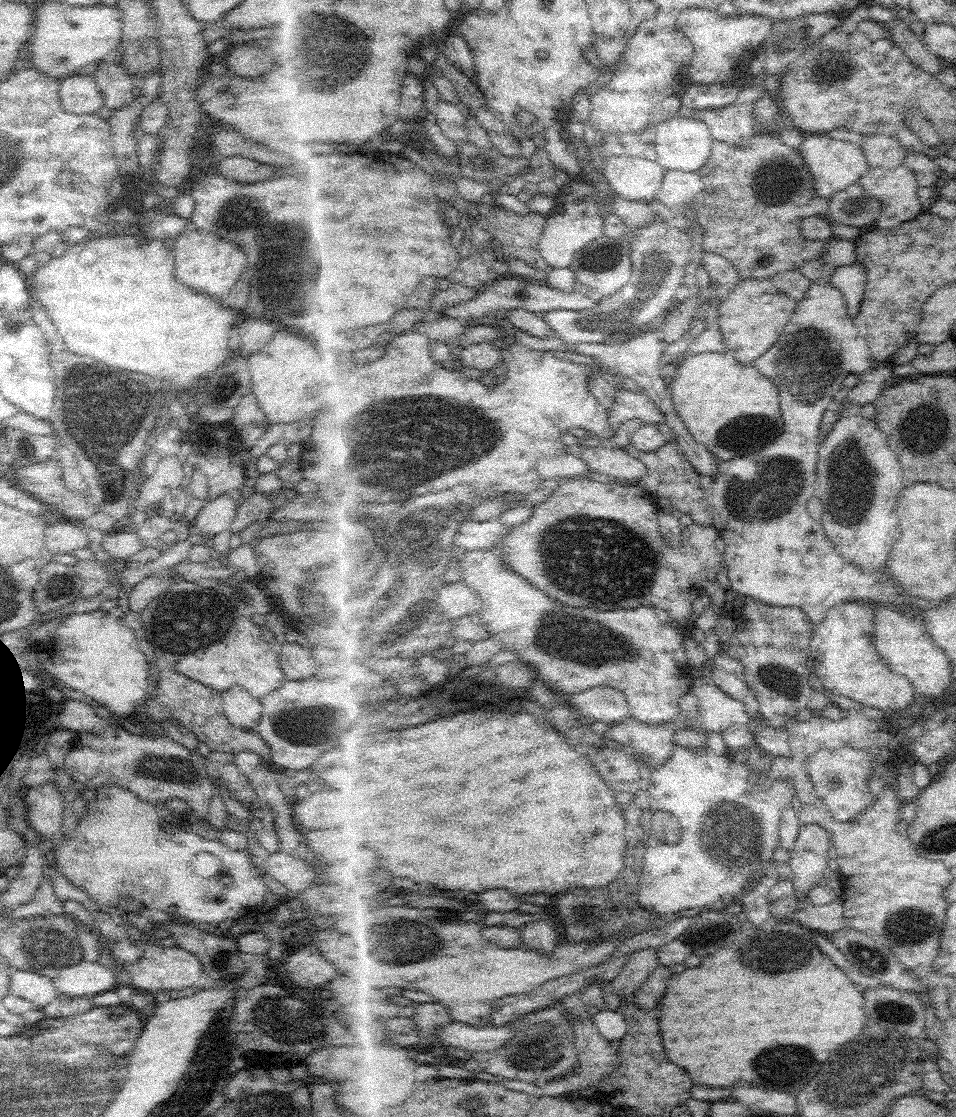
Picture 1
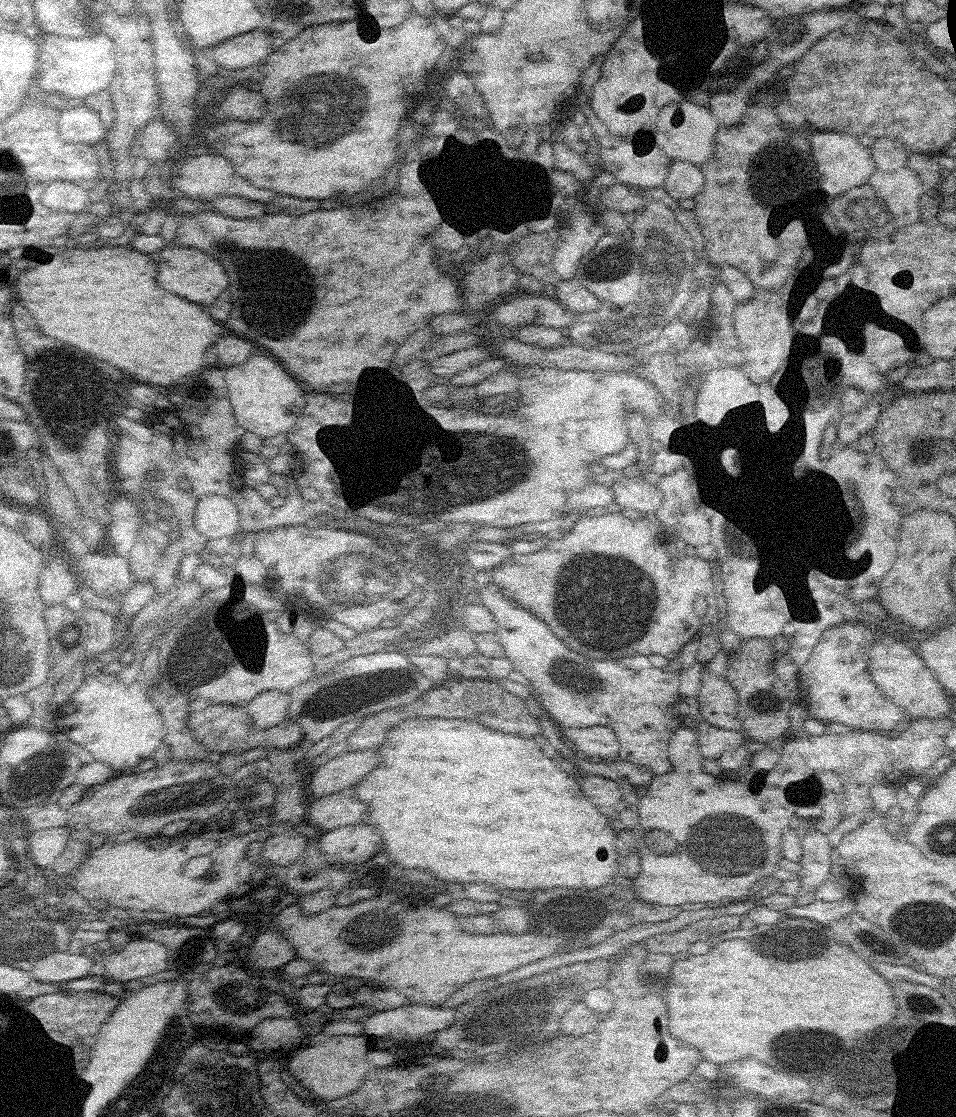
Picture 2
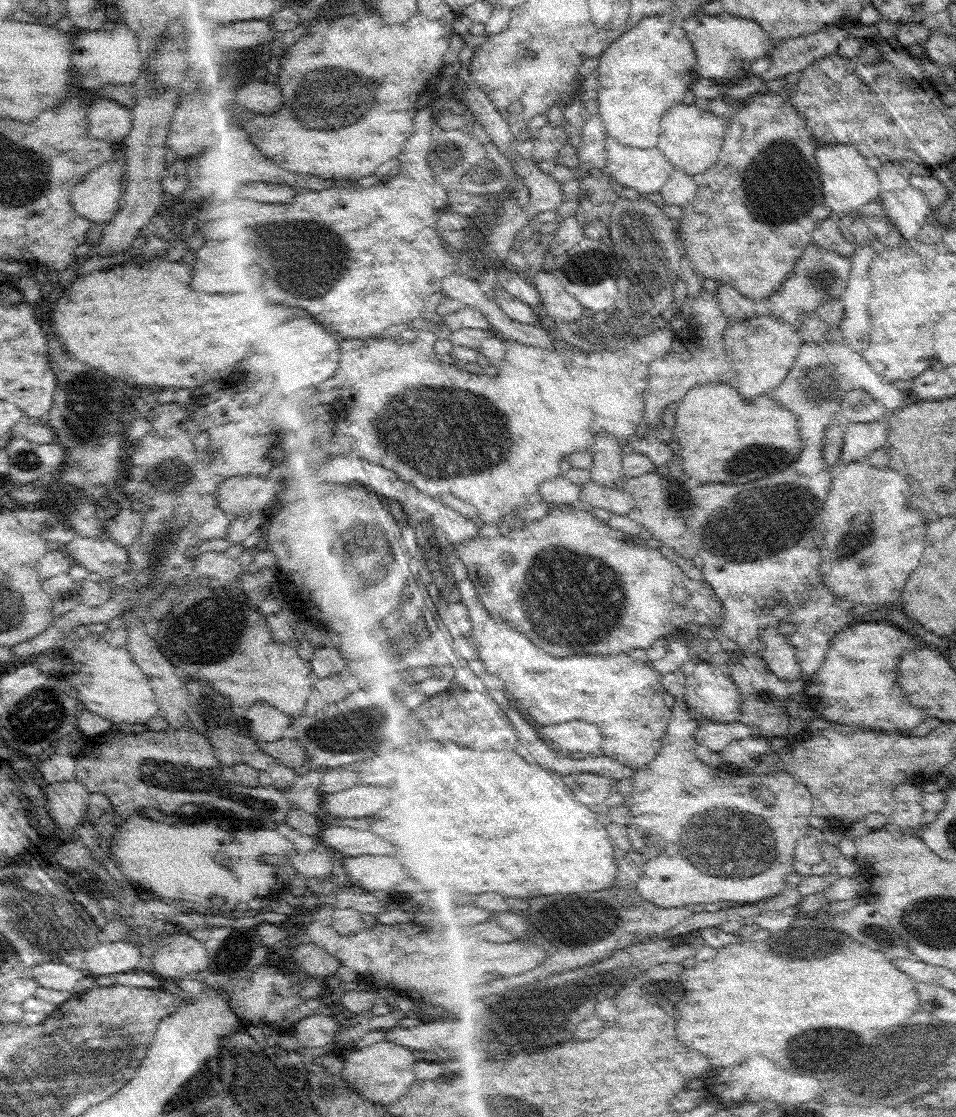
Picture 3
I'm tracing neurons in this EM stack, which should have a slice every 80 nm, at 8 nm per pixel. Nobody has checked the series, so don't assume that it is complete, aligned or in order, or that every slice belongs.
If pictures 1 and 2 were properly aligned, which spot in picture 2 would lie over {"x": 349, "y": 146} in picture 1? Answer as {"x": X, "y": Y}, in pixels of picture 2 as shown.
{"x": 340, "y": 201}

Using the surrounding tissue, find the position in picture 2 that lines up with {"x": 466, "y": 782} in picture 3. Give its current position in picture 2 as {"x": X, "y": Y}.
{"x": 479, "y": 767}

